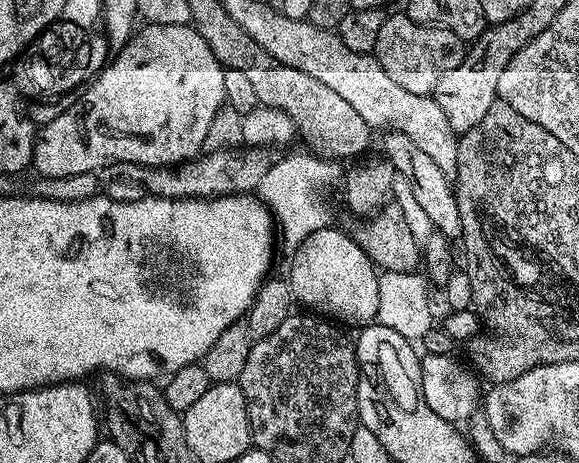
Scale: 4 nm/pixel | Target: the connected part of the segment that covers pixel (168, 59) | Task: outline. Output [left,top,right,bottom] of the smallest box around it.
[32,23,225,177]

